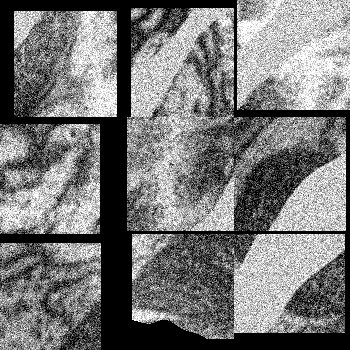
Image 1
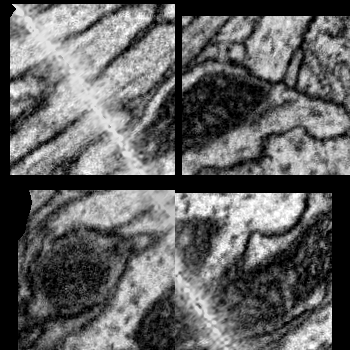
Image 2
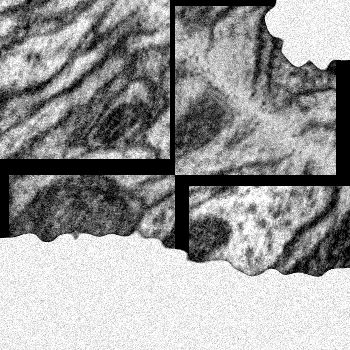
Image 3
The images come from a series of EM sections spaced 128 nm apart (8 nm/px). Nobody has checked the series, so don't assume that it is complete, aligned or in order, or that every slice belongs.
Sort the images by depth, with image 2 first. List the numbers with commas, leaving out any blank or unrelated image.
2, 3, 1

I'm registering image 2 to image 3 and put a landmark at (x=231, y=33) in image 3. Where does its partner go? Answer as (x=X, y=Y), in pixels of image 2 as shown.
(x=263, y=41)

